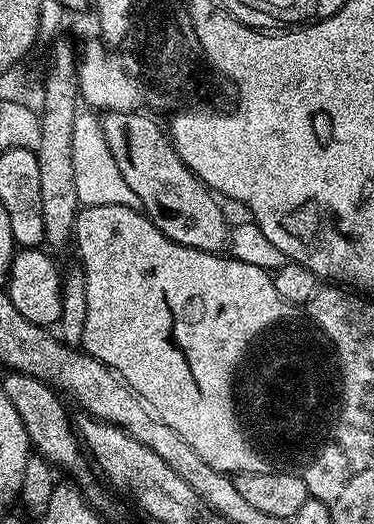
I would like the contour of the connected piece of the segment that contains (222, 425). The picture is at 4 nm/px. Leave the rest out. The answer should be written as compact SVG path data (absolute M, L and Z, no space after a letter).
M95 205L94 207L81 207L77 213L77 224L73 226L73 237L75 240L75 248L77 247L77 255L80 266L85 272L85 284L87 285L87 322L83 325L83 337L80 346L86 355L94 355L101 363L106 363L113 371L118 371L127 381L129 388L133 390L134 395L145 400L146 404L155 412L162 421L167 425L171 425L171 429L175 429L175 433L179 433L179 437L183 437L183 441L187 441L187 445L191 445L191 449L195 449L195 453L199 453L199 457L203 457L203 461L207 461L207 465L211 465L211 469L223 471L226 475L232 477L239 473L291 473L298 475L304 484L309 484L309 467L313 467L313 463L317 463L317 459L321 459L321 455L325 455L325 447L329 447L329 443L333 443L333 439L337 439L337 427L341 427L341 419L345 419L345 383L349 383L349 379L345 379L345 359L341 359L341 347L337 347L337 339L326 339L315 335L295 335L295 327L287 329L289 325L299 325L302 312L295 309L294 304L284 302L274 283L274 276L268 270L258 267L257 265L245 264L239 259L226 257L221 253L211 251L200 251L199 249L191 249L179 245L175 241L171 241L163 234L161 230L151 220L144 211L136 207L128 207L127 205Z

